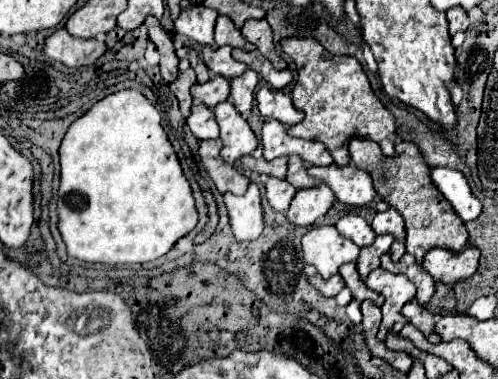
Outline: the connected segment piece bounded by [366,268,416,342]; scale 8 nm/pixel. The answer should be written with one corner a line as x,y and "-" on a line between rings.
376,268
368,278
366,286
380,292
386,300
382,306
382,324
378,330
378,340
382,342
396,320
400,320
400,310
406,302
416,296
416,286
404,274
392,274
382,268

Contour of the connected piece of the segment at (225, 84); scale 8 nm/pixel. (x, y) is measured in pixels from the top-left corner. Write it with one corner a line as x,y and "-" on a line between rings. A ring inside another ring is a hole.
212,76
204,84
194,84
190,94
192,94
192,98
196,102
202,102
202,104
214,108
216,104
220,104
220,102
224,102
228,98
230,82
224,80
224,76

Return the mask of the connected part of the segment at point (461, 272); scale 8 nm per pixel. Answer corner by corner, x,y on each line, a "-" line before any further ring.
434,248
424,256
422,268
442,284
456,284
470,278
478,268
480,252
476,248
466,248
460,254
452,254
444,248

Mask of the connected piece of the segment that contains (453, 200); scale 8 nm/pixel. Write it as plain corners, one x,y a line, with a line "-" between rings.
432,168
430,178
434,186
440,190
440,194
450,202
450,206
456,210
456,214
464,222
470,222
480,214
482,204
470,192
470,186
462,172
452,168

